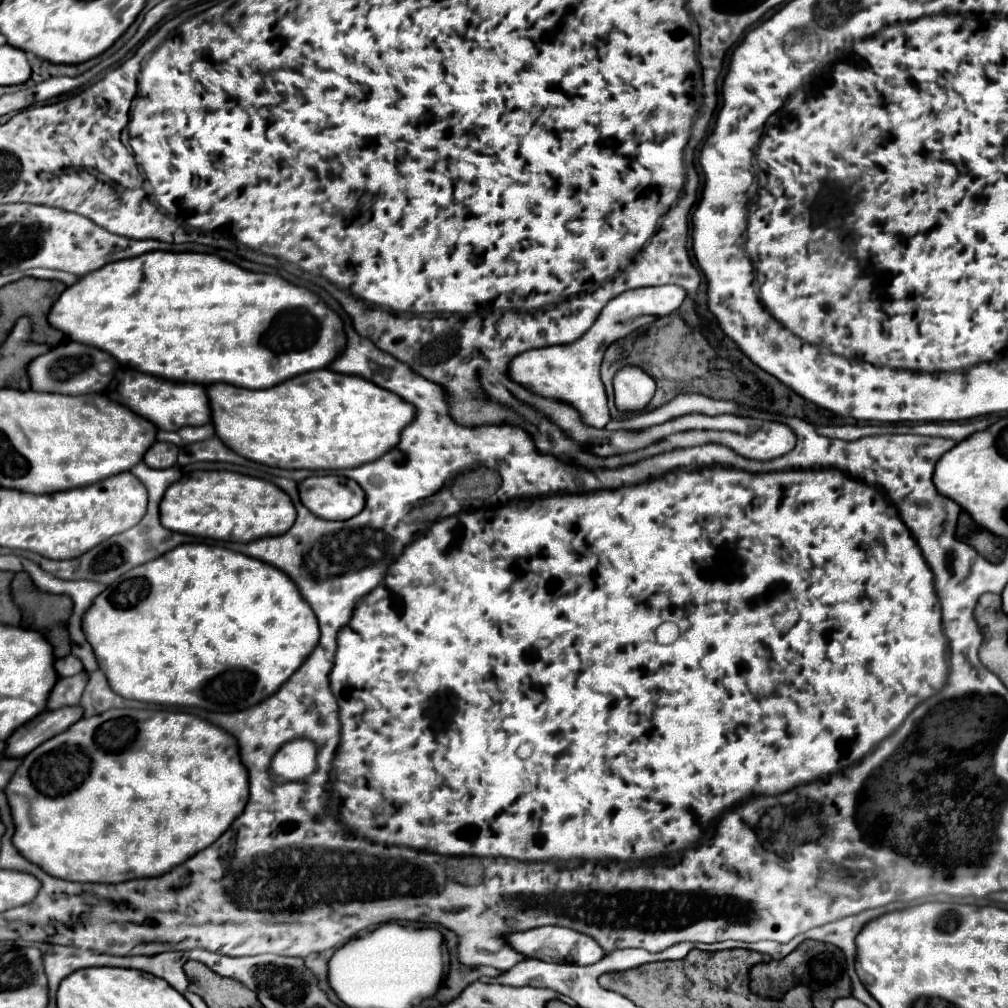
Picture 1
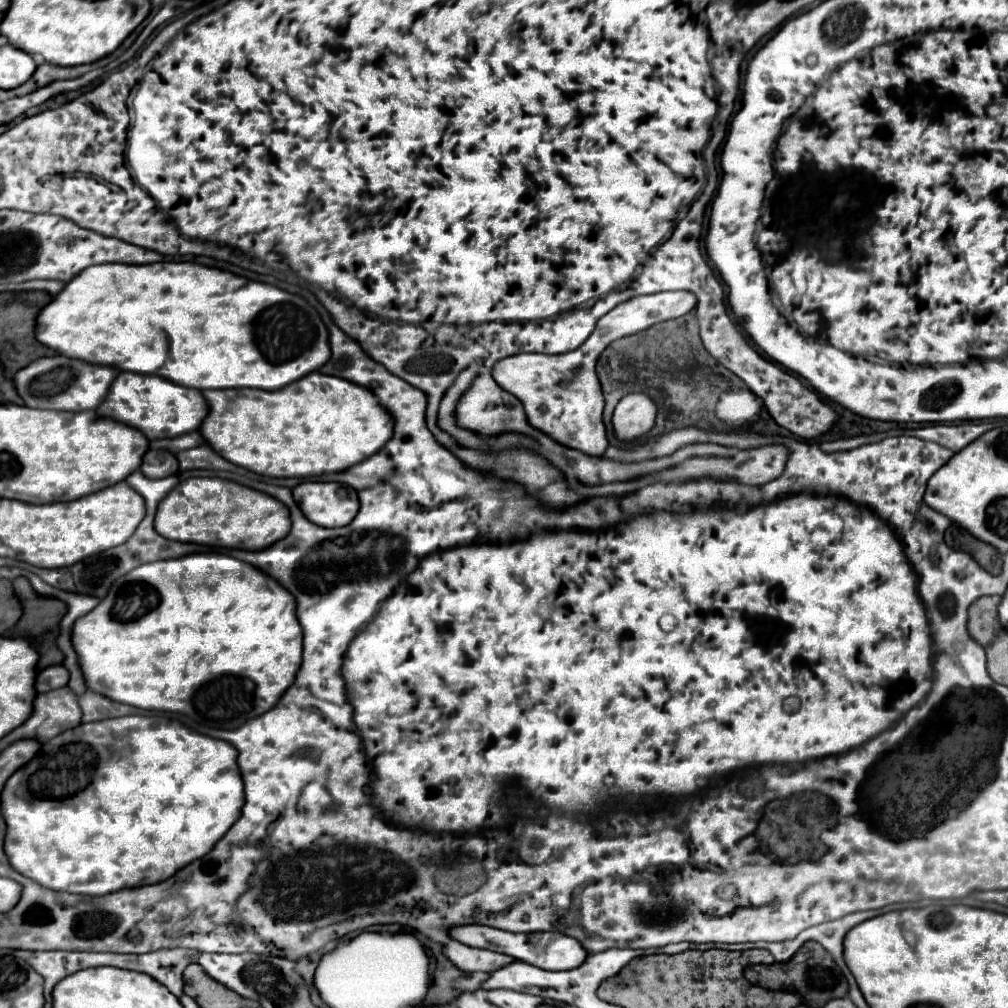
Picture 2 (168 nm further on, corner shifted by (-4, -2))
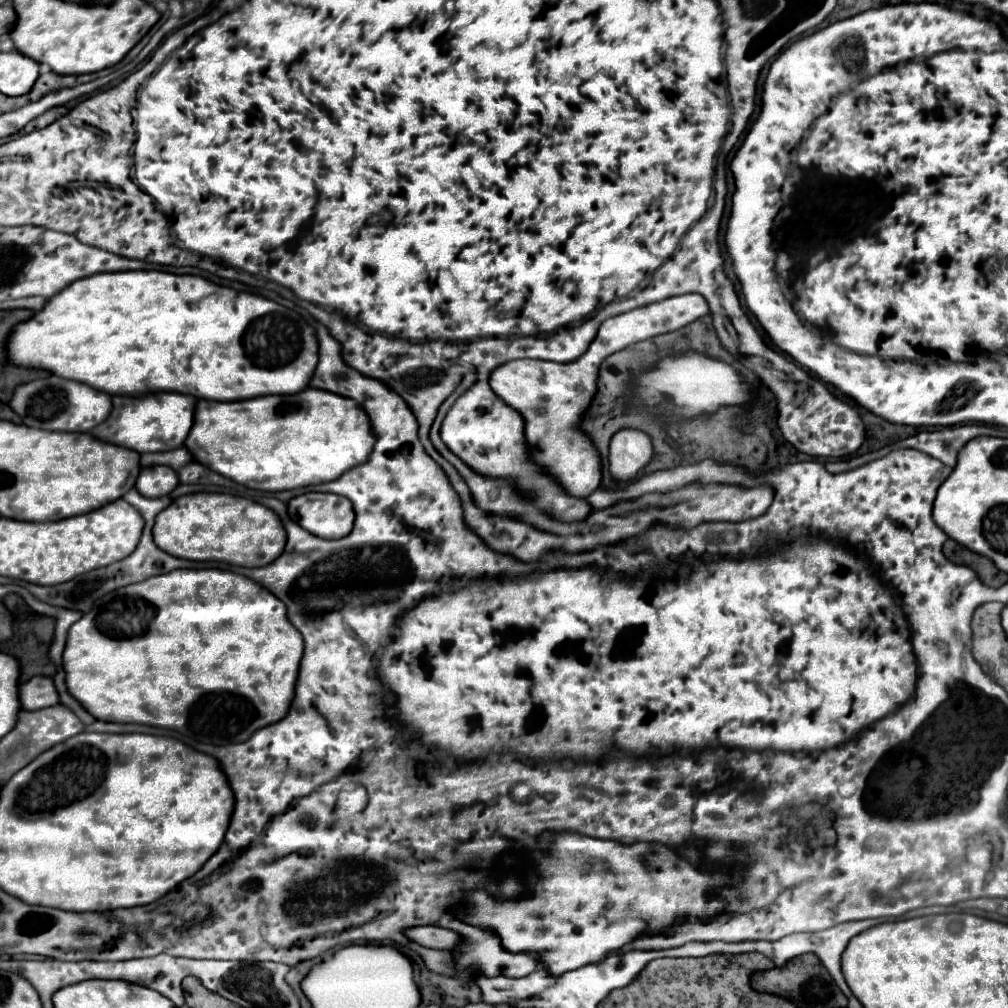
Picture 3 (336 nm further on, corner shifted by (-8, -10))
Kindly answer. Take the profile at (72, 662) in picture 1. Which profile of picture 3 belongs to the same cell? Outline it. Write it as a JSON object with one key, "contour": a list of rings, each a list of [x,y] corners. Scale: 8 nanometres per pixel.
{"contour":[[[34,676],[20,684],[20,704],[22,710],[40,710],[60,702],[54,680],[48,676]]]}

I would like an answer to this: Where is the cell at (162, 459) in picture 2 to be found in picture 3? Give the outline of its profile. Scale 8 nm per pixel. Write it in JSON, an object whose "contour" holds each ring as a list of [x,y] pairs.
{"contour":[[[164,466],[142,468],[142,472],[136,480],[136,490],[148,498],[166,496],[176,486],[178,486],[178,474],[172,472],[172,468],[164,468]]]}

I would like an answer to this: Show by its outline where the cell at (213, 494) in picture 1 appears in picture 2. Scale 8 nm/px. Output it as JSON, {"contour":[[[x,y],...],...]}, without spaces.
{"contour":[[[188,478],[158,504],[154,528],[168,540],[254,552],[286,536],[290,530],[290,514],[276,498],[236,482],[222,478]]]}

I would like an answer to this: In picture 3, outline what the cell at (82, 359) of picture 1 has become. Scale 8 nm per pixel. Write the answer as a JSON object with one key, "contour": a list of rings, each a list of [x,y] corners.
{"contour":[[[52,374],[48,378],[20,384],[12,394],[10,408],[22,416],[22,422],[26,426],[42,430],[60,430],[60,432],[90,432],[108,416],[112,408],[112,396],[88,384],[66,380]]]}

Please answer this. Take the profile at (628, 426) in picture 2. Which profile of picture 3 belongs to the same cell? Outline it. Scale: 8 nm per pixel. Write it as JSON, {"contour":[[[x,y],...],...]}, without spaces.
{"contour":[[[622,428],[610,442],[610,472],[616,480],[634,480],[650,462],[652,454],[652,438],[646,432],[638,428]]]}

